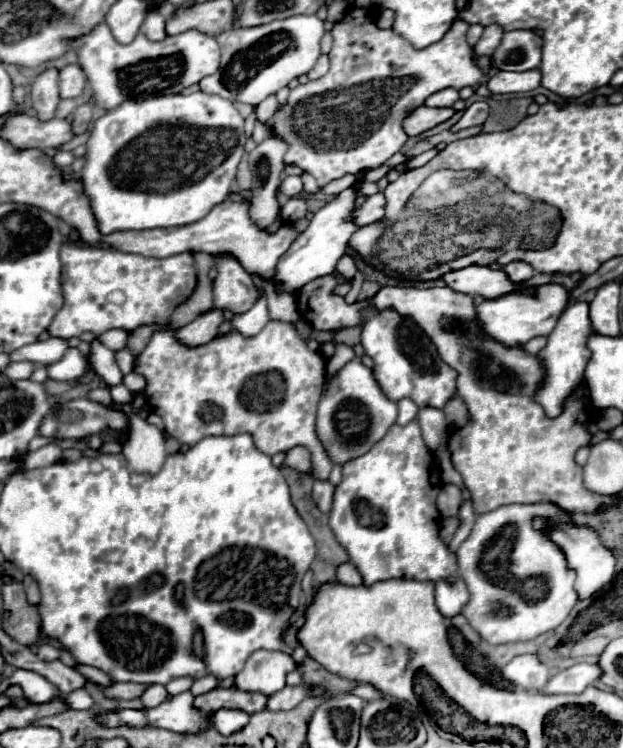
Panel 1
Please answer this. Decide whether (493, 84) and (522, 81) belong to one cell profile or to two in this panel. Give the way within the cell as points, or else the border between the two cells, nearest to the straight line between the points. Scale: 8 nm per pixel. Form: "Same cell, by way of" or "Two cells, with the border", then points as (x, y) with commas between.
Same cell, by way of (517, 84)

